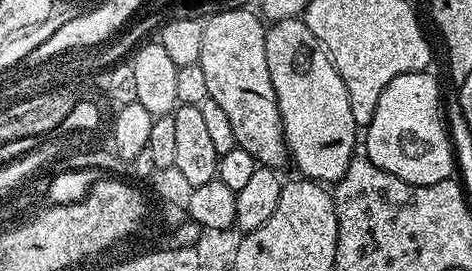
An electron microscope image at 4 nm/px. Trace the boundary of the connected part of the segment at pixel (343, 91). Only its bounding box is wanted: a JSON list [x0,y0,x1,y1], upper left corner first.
[264,18,360,184]

